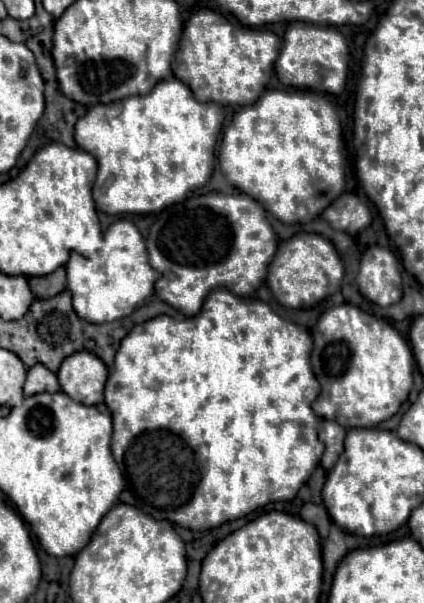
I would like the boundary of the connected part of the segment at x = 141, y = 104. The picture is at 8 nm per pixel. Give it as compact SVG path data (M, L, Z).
M179 79L159 81L153 91L139 97L127 97L109 105L91 107L75 123L77 145L91 153L97 163L97 181L93 185L93 199L97 207L109 215L119 213L159 213L187 197L189 191L207 183L213 171L215 143L223 125L223 109L215 103L199 103L191 89Z

